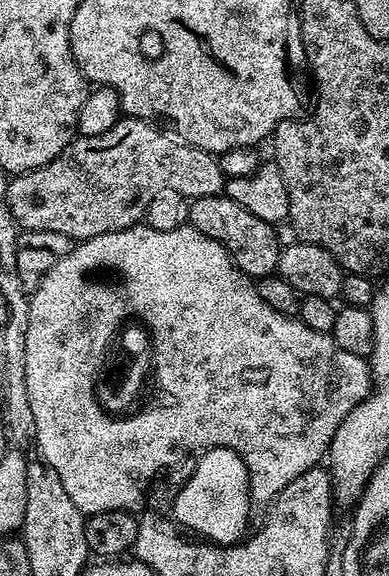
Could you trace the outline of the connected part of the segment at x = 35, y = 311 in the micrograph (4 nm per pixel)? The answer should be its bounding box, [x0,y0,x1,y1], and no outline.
[25,225,373,516]

